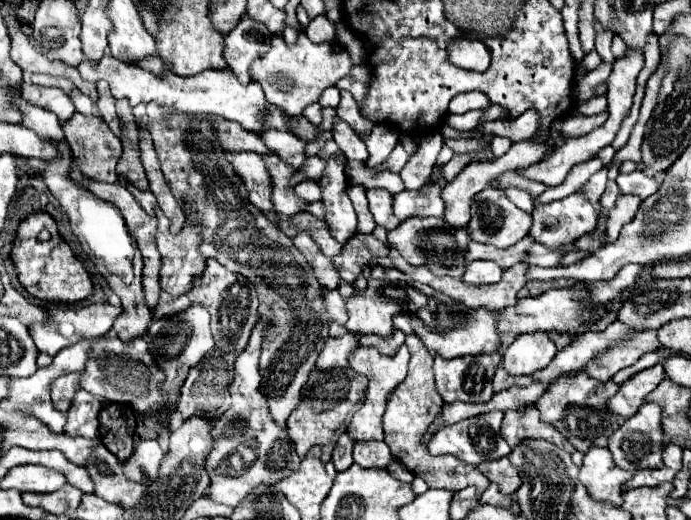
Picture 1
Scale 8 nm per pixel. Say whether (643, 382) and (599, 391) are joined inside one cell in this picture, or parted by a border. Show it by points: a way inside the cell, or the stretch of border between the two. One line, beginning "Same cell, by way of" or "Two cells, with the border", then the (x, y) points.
Two cells, with the border (620, 385), (618, 394), (615, 394), (608, 401), (608, 407), (623, 420)

